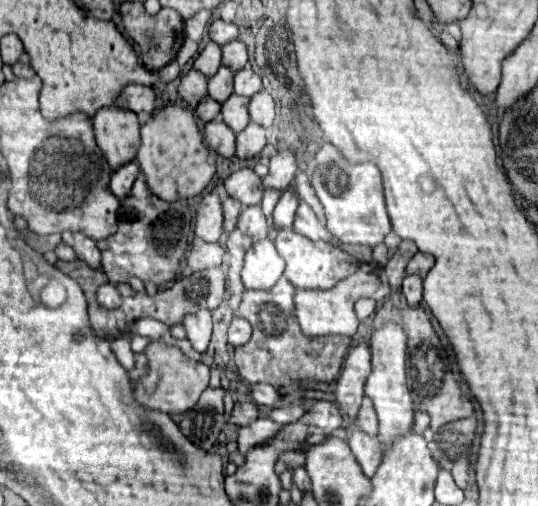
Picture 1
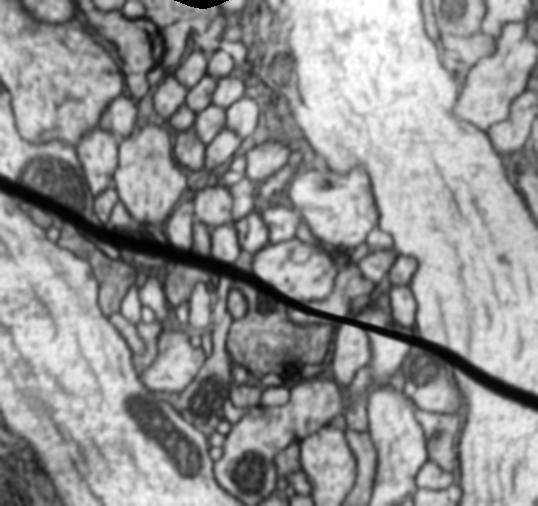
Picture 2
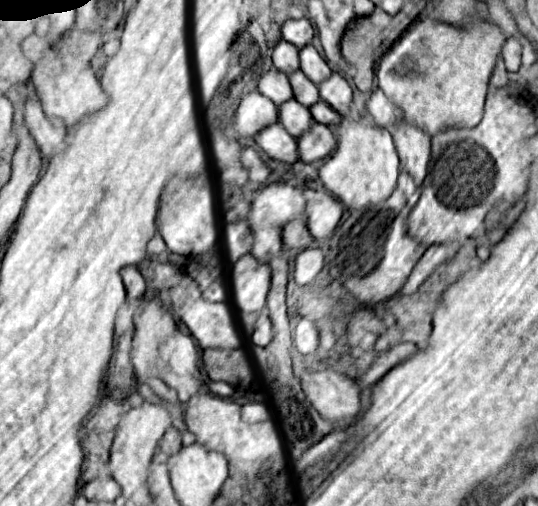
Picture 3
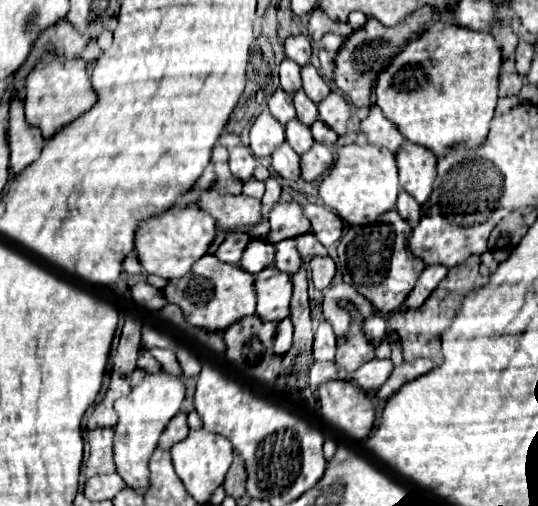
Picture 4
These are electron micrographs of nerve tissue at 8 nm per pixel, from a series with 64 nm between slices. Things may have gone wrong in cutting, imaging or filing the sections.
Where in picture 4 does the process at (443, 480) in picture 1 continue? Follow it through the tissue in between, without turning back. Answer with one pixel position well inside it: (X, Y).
(108, 487)

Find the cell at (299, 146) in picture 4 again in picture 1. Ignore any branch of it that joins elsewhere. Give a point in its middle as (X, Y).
(233, 110)

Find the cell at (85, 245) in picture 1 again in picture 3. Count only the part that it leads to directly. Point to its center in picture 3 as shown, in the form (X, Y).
(434, 257)

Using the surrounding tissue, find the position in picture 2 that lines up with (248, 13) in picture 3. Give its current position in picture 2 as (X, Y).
(278, 35)

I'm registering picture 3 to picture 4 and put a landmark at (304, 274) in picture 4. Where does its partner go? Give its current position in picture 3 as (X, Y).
(285, 269)

